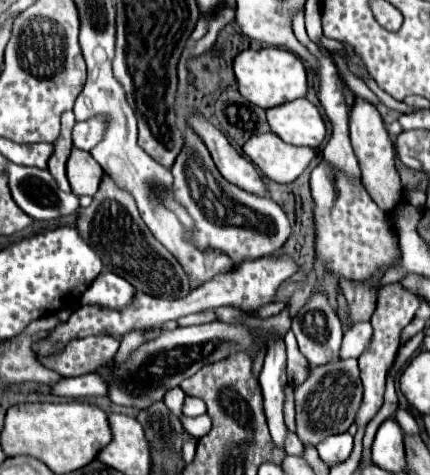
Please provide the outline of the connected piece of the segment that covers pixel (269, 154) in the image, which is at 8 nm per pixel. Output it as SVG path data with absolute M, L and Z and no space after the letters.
M275 133L253 135L243 145L243 151L271 181L277 183L293 183L315 157L315 149L289 145Z

